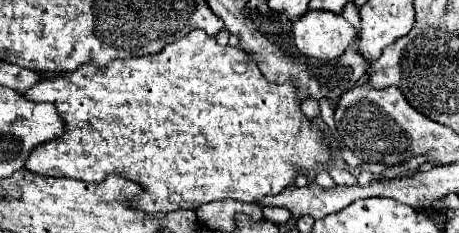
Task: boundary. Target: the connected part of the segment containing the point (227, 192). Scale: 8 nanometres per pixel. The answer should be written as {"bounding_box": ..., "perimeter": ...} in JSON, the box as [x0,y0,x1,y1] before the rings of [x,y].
{"bounding_box":[23,30,331,214],"perimeter":[[[193,30],[193,32],[189,32],[189,36],[173,42],[173,44],[167,44],[157,54],[113,60],[105,68],[101,68],[97,64],[85,64],[73,72],[63,72],[63,74],[57,74],[53,78],[39,80],[35,86],[31,86],[23,96],[31,102],[53,104],[57,108],[57,114],[65,122],[65,132],[59,138],[53,138],[49,142],[33,148],[33,152],[29,154],[29,158],[25,162],[25,168],[29,172],[43,174],[43,176],[63,176],[63,178],[91,180],[91,182],[99,182],[107,174],[117,174],[125,180],[137,182],[143,188],[141,196],[129,200],[129,204],[131,204],[131,208],[139,208],[147,214],[157,214],[157,212],[165,214],[165,212],[173,212],[179,208],[197,210],[201,204],[207,204],[213,200],[223,200],[223,198],[235,198],[241,202],[255,202],[263,196],[275,196],[281,190],[285,190],[289,184],[293,184],[299,170],[311,170],[317,164],[327,164],[327,160],[331,158],[331,152],[329,152],[327,144],[323,142],[323,132],[317,128],[315,122],[307,120],[301,114],[295,92],[297,92],[297,88],[289,82],[285,82],[285,84],[267,82],[265,76],[259,72],[257,64],[253,64],[253,58],[245,50],[233,48],[233,46],[219,46],[215,38],[205,34],[205,30]]]}

